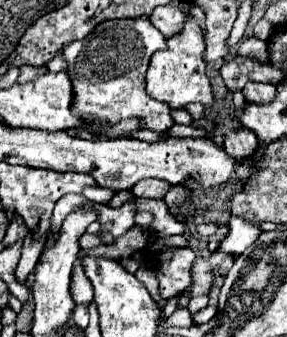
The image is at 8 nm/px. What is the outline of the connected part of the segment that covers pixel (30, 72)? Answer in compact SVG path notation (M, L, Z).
M26 64L26 66L20 66L20 76L18 76L18 82L22 84L22 82L30 82L30 80L36 80L38 76L42 76L46 72L46 66L40 66L40 68L36 68L36 66L30 66L30 64Z

